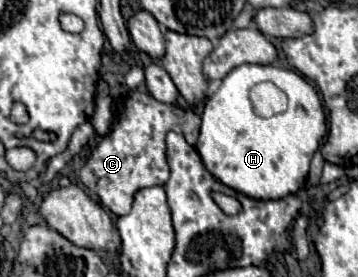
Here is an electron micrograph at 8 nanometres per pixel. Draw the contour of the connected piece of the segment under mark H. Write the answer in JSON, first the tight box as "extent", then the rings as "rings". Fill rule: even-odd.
{"extent":[195,64,327,200],"rings":[[[243,64],[233,68],[219,90],[207,98],[201,114],[199,140],[195,144],[207,170],[225,186],[257,200],[275,200],[295,194],[307,178],[311,156],[327,132],[321,100],[311,84],[297,72],[279,66]],[[271,80],[289,98],[289,108],[271,118],[261,118],[249,102],[249,88]]]}

